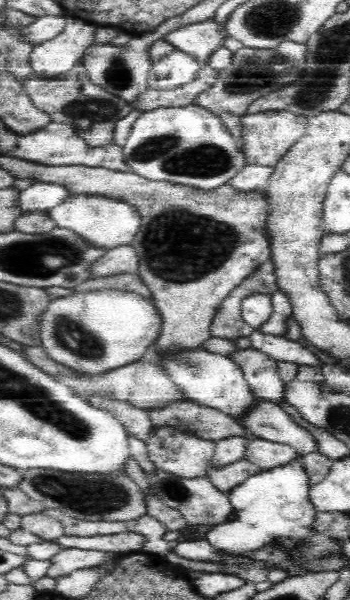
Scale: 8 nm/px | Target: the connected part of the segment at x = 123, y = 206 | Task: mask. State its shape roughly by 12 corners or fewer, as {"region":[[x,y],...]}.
{"region":[[69,195],[45,213],[94,249],[128,245],[141,226],[132,205]]}

